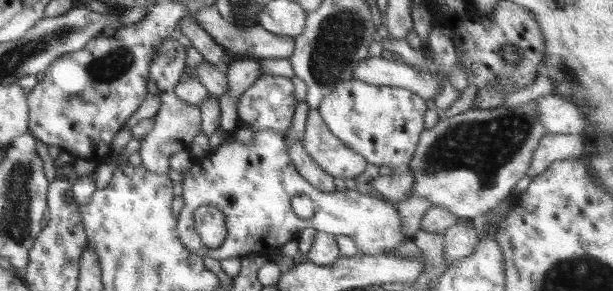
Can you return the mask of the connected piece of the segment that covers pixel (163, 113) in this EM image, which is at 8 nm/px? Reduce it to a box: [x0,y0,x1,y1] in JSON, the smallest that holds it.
[139,92,202,175]

